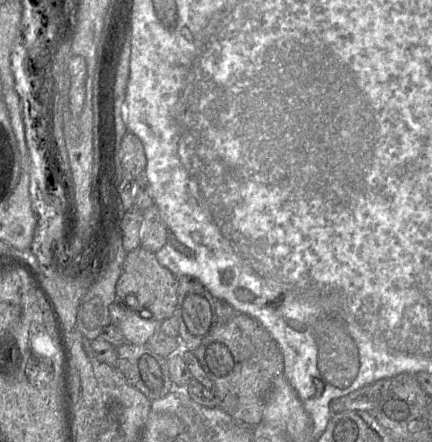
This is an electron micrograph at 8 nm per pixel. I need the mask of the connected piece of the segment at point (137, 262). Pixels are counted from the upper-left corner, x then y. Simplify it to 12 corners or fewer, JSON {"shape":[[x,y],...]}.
{"shape":[[155,253],[126,255],[116,295],[142,318],[174,315],[178,279]]}

